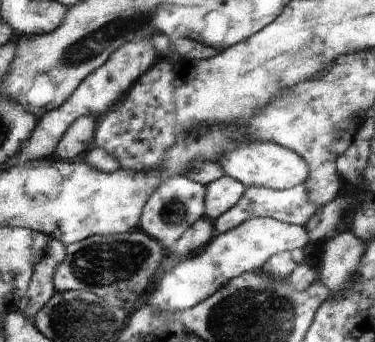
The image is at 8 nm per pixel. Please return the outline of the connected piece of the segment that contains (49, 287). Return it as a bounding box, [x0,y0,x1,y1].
[17,241,67,320]

